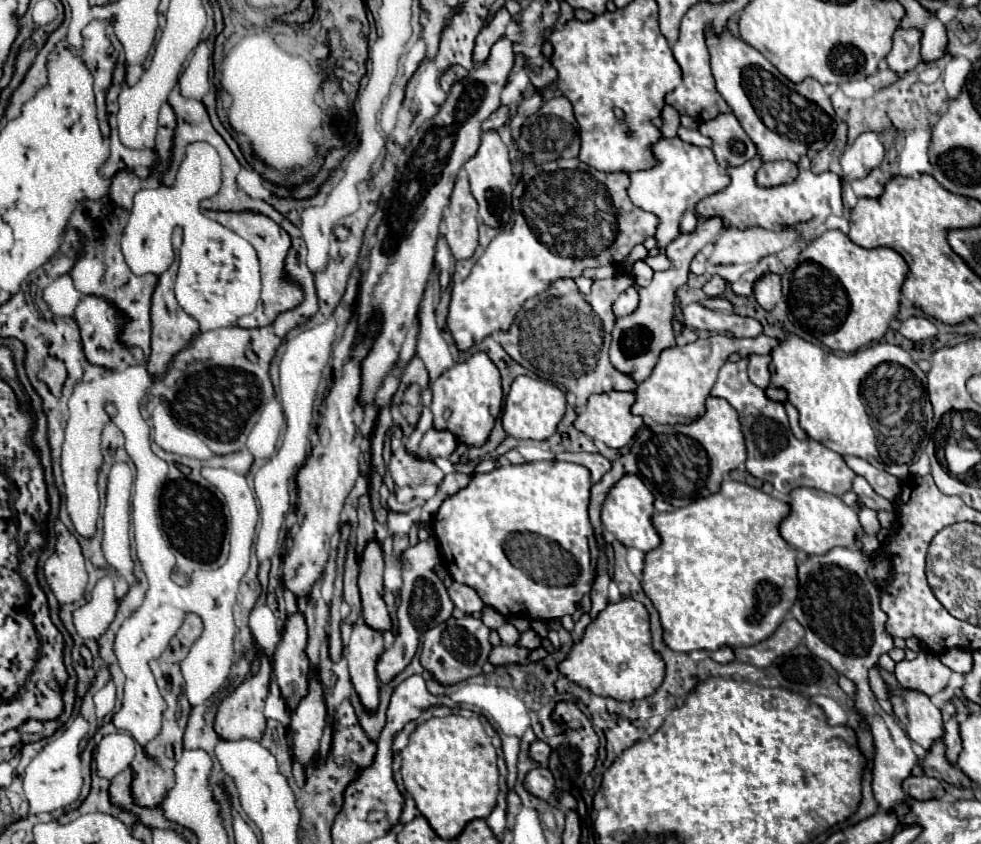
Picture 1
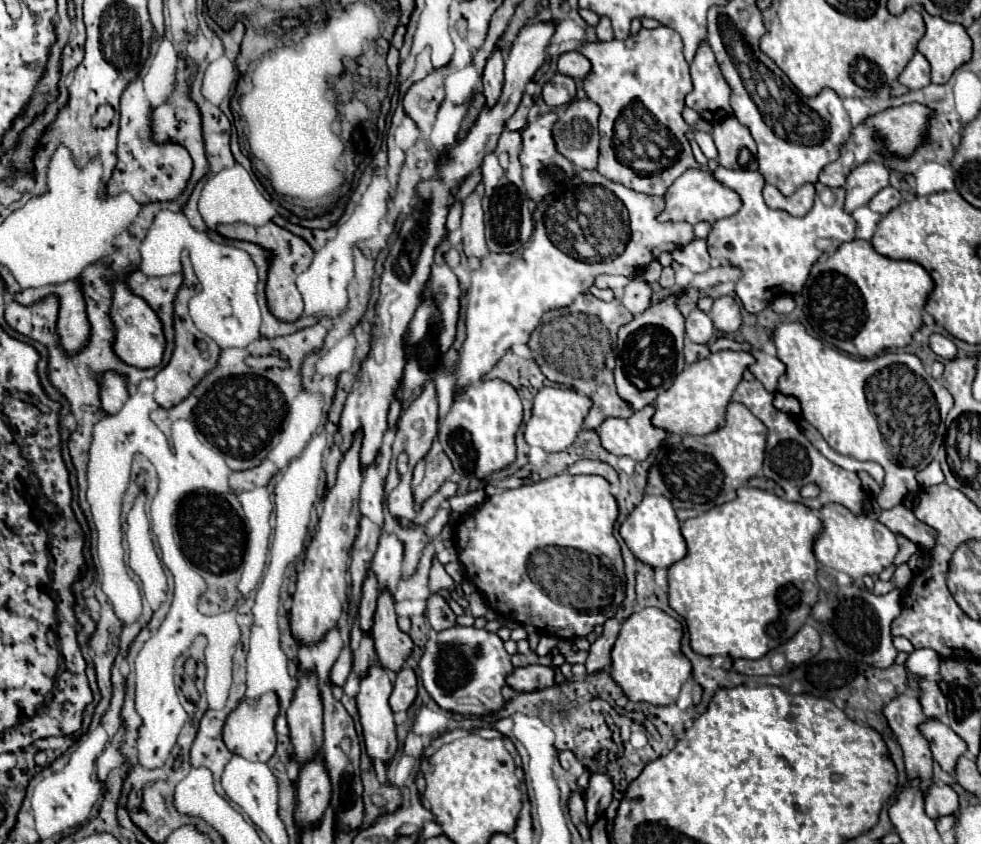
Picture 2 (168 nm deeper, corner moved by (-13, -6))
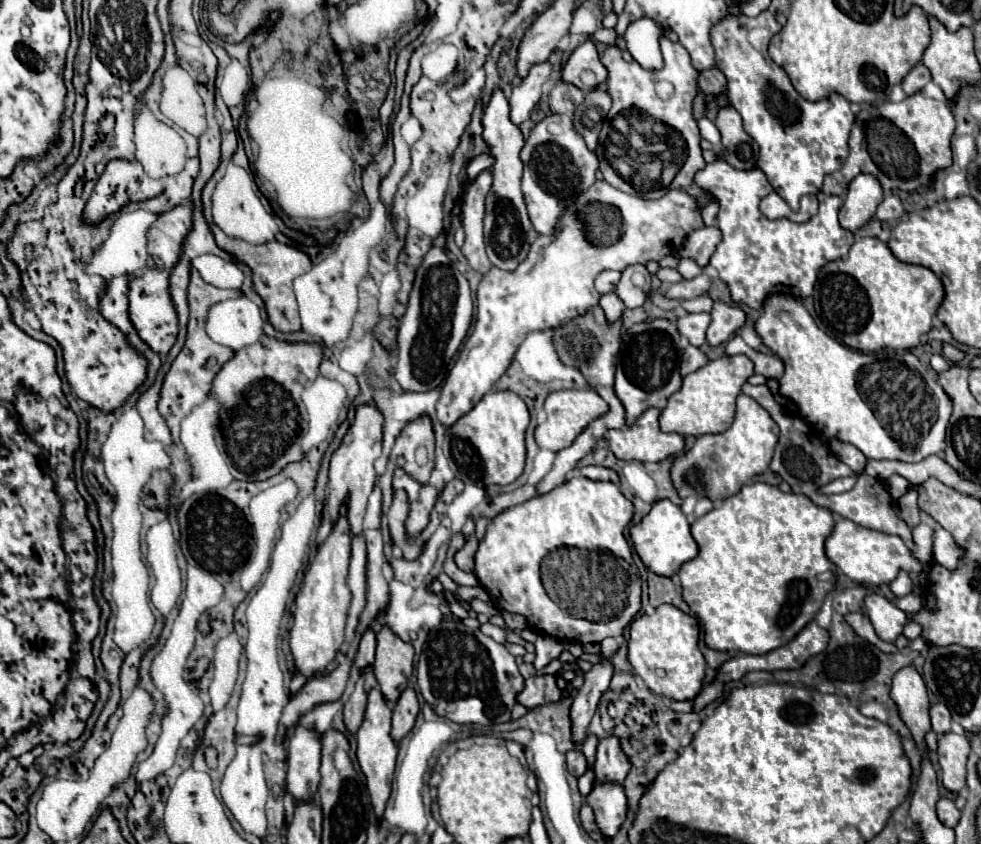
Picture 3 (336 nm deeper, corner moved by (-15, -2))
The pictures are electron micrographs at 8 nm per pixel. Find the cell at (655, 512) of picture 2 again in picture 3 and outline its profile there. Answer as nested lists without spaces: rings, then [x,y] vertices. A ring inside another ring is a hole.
[[[668,499],[658,501],[652,507],[652,511],[638,525],[634,525],[630,529],[630,537],[632,537],[634,549],[640,555],[642,563],[650,571],[654,571],[656,575],[662,575],[662,577],[676,575],[678,569],[686,561],[694,559],[698,555],[698,545],[696,545],[694,537],[690,535],[690,523],[688,523],[686,515],[682,513],[682,509],[678,505],[674,505]]]

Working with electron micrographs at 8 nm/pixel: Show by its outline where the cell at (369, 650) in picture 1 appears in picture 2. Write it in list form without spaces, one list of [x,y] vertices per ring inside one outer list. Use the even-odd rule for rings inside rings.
[[[380,663],[370,665],[370,669],[366,671],[366,677],[360,679],[360,693],[356,697],[358,703],[358,711],[360,711],[360,721],[364,727],[364,741],[366,741],[366,751],[372,759],[380,759],[380,761],[390,761],[398,743],[396,743],[396,725],[394,725],[394,715],[392,709],[388,705],[388,697],[392,691],[392,683],[390,683],[390,671],[386,667],[382,667]]]

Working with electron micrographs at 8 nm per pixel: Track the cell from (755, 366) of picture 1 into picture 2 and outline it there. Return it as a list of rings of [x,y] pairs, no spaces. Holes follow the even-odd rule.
[[[752,351],[752,355],[756,357],[756,363],[750,367],[750,371],[754,373],[754,377],[764,385],[766,391],[776,393],[778,387],[778,377],[784,373],[784,363],[778,357],[770,357],[764,351]]]

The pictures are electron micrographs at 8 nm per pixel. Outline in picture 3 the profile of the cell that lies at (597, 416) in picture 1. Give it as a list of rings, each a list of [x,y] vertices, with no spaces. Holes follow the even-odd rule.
[[[648,409],[630,427],[608,431],[606,439],[612,453],[622,461],[660,463],[684,451],[684,437],[678,433],[662,433],[658,427],[660,409]]]

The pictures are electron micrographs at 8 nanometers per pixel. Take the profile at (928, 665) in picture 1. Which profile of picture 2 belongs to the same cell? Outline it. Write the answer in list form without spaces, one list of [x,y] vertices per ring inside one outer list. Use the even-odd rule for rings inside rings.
[[[918,677],[920,685],[920,705],[926,717],[942,717],[946,713],[946,697],[938,689],[938,681],[930,681],[926,677]]]

